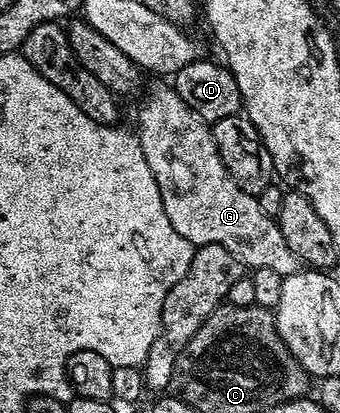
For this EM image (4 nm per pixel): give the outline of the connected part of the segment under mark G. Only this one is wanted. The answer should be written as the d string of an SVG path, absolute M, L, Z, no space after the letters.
M160 79L153 81L156 82L149 87L148 94L147 89L143 94L138 136L145 166L154 171L160 188L170 227L193 247L226 247L249 270L271 267L284 278L299 273L302 263L286 247L277 218L262 211L257 194L242 191L228 177L209 122L200 118L171 84L163 85Z

